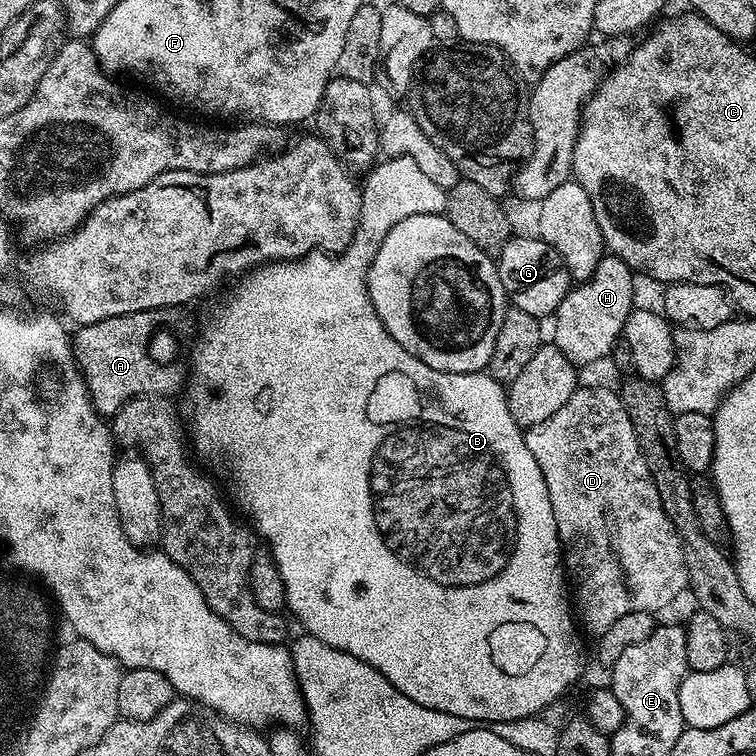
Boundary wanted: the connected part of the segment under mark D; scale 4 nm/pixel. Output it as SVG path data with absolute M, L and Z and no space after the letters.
M577 387L562 410L550 414L546 422L524 432L524 441L530 454L534 454L534 462L538 462L542 470L542 478L550 494L550 506L554 506L554 522L564 547L562 555L574 589L574 604L579 619L582 624L584 619L593 637L599 638L603 632L610 630L622 614L664 608L675 596L686 592L688 567L684 561L680 533L672 525L664 503L660 501L628 409L615 391Z

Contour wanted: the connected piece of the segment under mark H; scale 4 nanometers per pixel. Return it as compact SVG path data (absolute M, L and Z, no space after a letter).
M606 254L598 262L592 277L577 283L566 294L566 298L562 298L551 321L551 339L573 364L596 364L603 356L604 359L611 357L616 339L622 335L624 324L634 307L632 272L633 269L625 260Z

